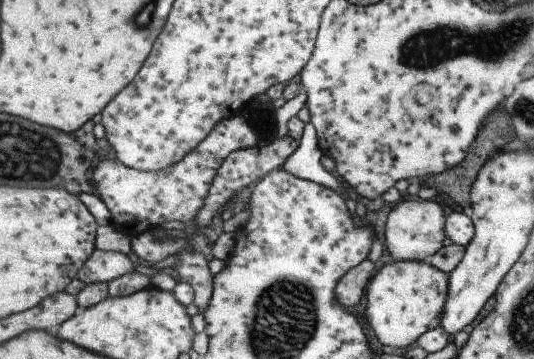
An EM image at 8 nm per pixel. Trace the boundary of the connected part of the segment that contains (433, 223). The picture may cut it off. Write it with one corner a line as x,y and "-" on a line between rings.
402,200
389,213
385,228
386,244
394,261
424,261
444,247
447,217
437,201

